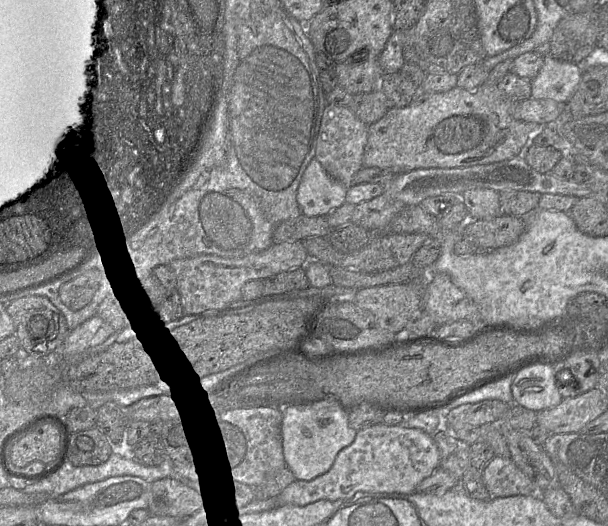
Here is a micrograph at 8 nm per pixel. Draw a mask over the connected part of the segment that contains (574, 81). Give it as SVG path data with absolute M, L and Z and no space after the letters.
M545 56L538 75L531 80L531 97L565 104L576 91L582 75L581 65Z

